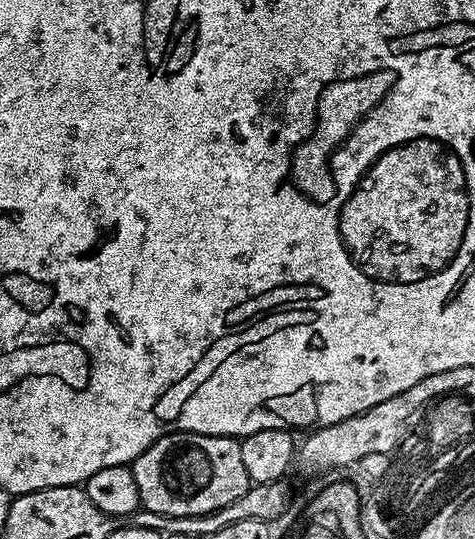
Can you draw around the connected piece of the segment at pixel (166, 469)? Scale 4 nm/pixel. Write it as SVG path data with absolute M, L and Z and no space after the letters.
M165 433L131 462L134 483L138 483L138 495L143 508L161 513L167 517L185 517L186 515L206 515L234 503L249 487L246 466L242 464L240 441L235 437L211 437L201 433Z

